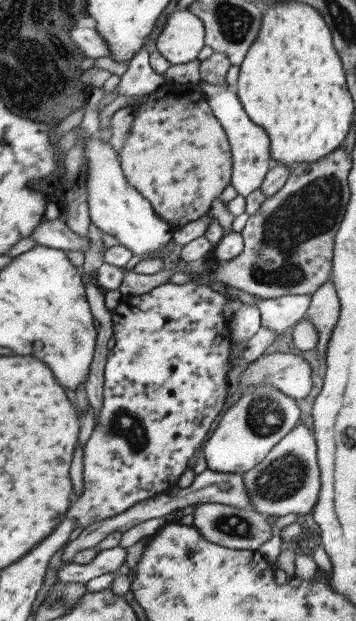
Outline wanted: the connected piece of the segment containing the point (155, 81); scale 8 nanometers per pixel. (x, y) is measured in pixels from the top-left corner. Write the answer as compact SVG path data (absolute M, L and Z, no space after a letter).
M143 44L138 53L126 64L126 70L119 76L114 88L120 95L138 96L154 92L165 81L161 74L154 73L148 63L148 44Z

